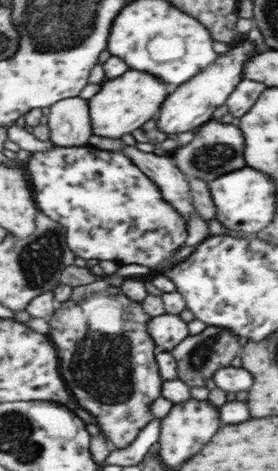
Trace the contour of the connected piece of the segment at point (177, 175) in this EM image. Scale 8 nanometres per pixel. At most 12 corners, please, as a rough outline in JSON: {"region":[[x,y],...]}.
{"region":[[125,144],[119,152],[141,165],[169,205],[191,219],[196,211],[189,184],[167,155],[137,151]]}

